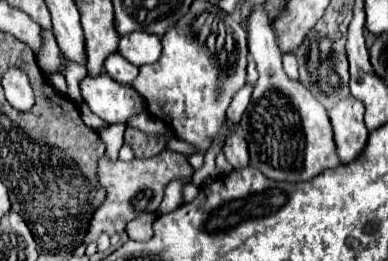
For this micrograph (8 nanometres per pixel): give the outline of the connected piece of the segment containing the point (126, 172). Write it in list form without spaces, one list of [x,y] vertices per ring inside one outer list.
[[[163,150],[151,158],[133,158],[131,162],[121,162],[115,160],[111,162],[107,154],[99,158],[97,166],[97,178],[101,188],[105,190],[105,200],[99,204],[99,208],[93,212],[89,220],[89,228],[85,234],[85,242],[97,240],[101,234],[113,236],[125,232],[125,226],[129,220],[137,218],[141,212],[155,212],[163,200],[163,190],[165,186],[181,176],[191,176],[193,168],[187,162],[185,154],[173,152],[173,150]]]

